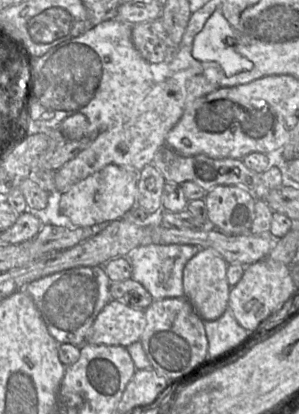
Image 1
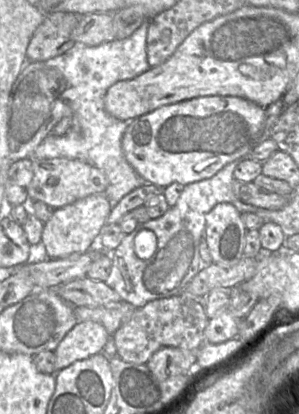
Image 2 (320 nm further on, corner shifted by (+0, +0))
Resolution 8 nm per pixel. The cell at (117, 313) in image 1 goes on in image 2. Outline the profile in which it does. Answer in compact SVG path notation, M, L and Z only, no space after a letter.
M77 323L54 350L57 372L76 361L102 353L110 337L100 323Z

